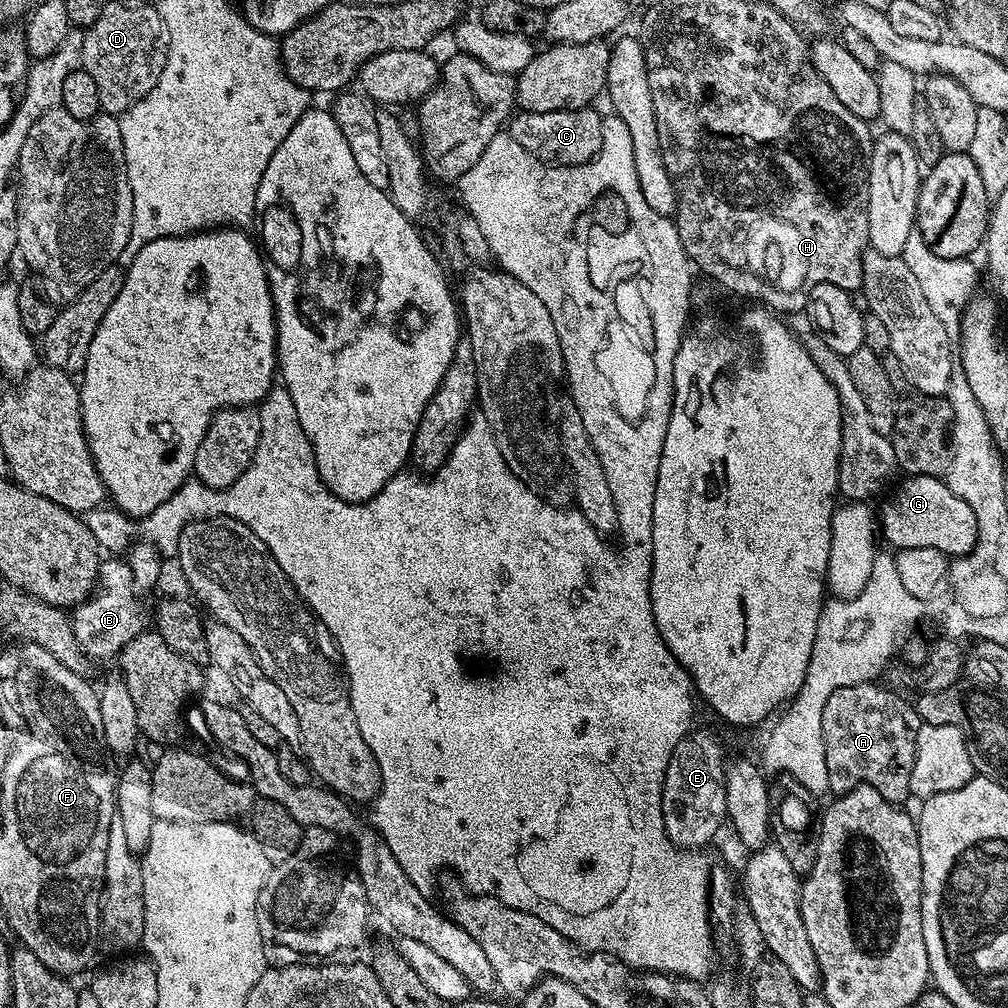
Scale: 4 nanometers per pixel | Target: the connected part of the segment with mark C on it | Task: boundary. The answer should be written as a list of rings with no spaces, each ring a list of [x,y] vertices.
[[[595,107],[579,108],[578,110],[562,110],[561,112],[526,112],[517,111],[510,120],[510,134],[525,148],[531,156],[537,156],[545,164],[585,164],[593,160],[600,152],[604,116],[595,112]]]

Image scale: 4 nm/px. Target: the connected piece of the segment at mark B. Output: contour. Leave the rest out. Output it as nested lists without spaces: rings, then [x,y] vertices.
[[[108,558],[101,563],[98,583],[91,596],[82,604],[71,609],[74,638],[85,655],[91,659],[104,660],[117,657],[119,652],[133,638],[145,631],[150,624],[150,616],[144,613],[142,605],[136,601],[132,582],[132,571],[120,558]]]

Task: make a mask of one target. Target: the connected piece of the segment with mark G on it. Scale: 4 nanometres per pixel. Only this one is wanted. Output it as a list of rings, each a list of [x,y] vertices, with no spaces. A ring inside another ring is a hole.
[[[907,475],[902,479],[904,480],[878,510],[878,526],[883,541],[885,538],[896,550],[930,546],[932,549],[942,550],[950,558],[965,556],[971,552],[977,542],[977,518],[974,515],[974,510],[962,498],[958,498],[941,477]]]

